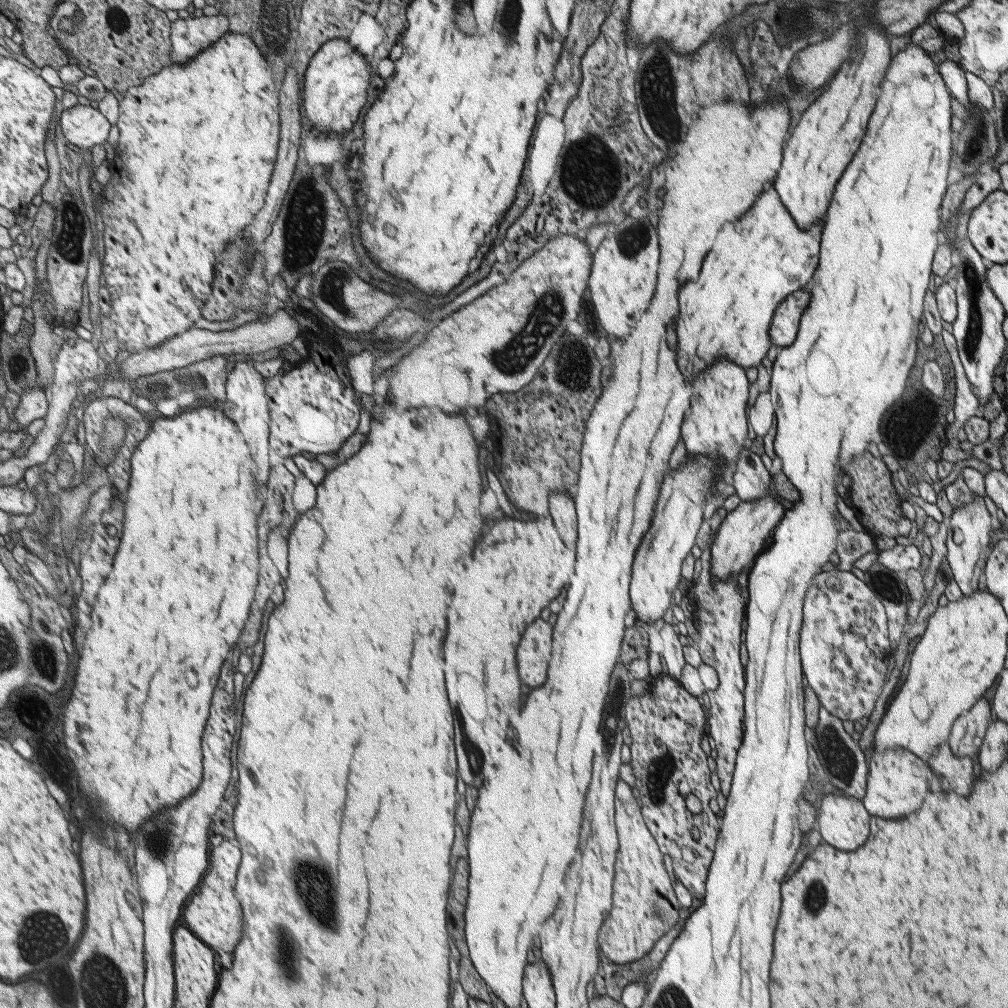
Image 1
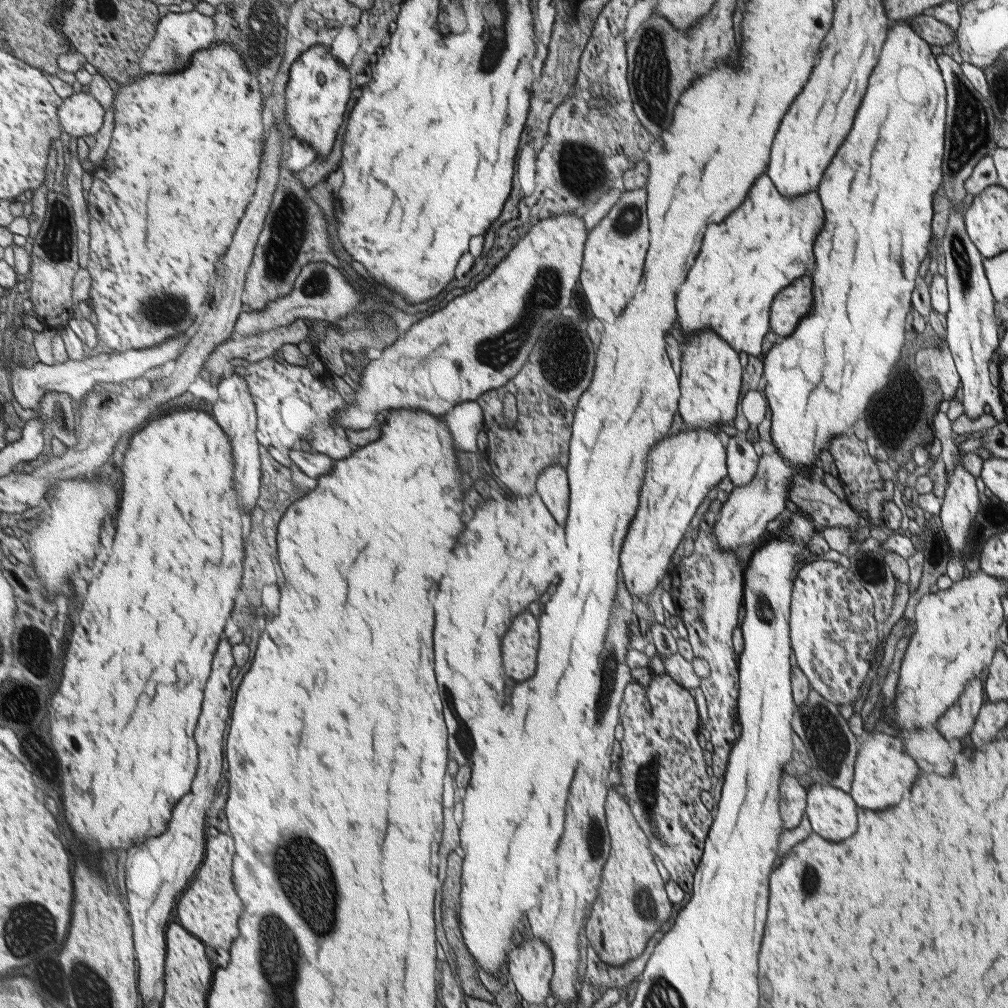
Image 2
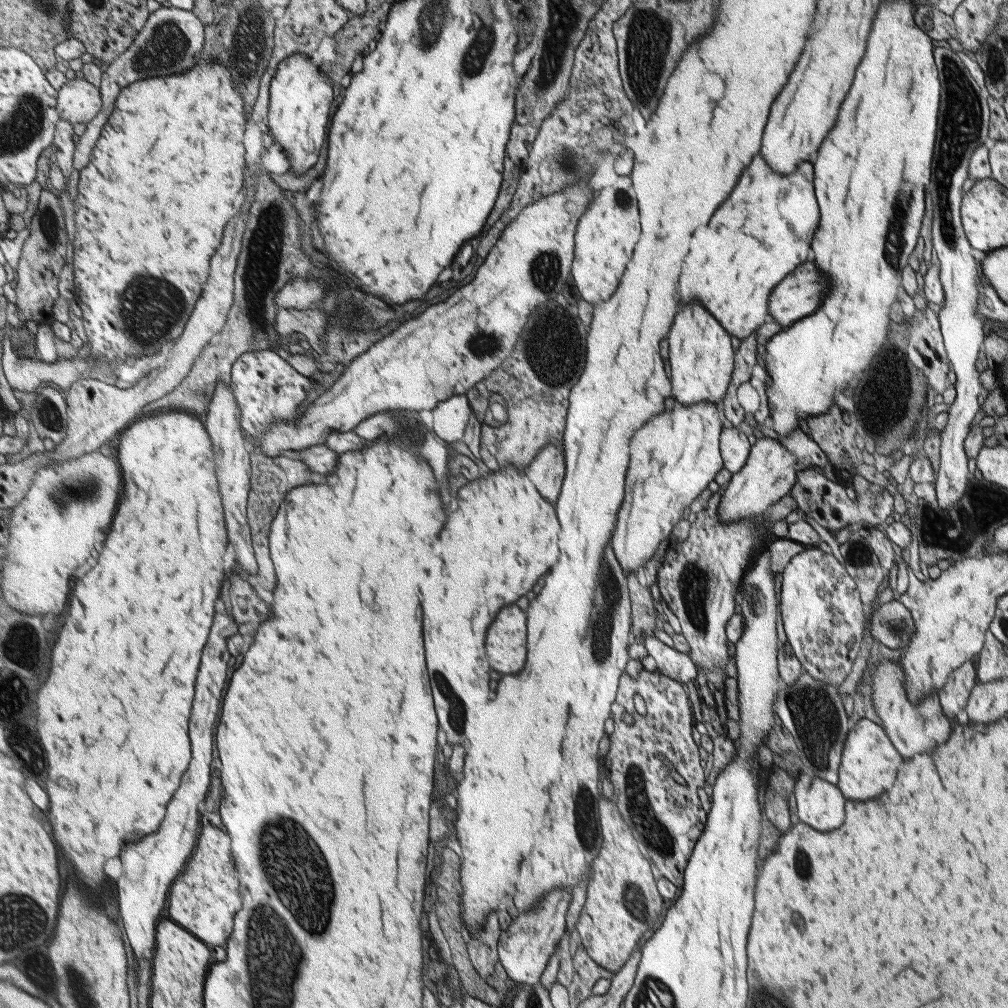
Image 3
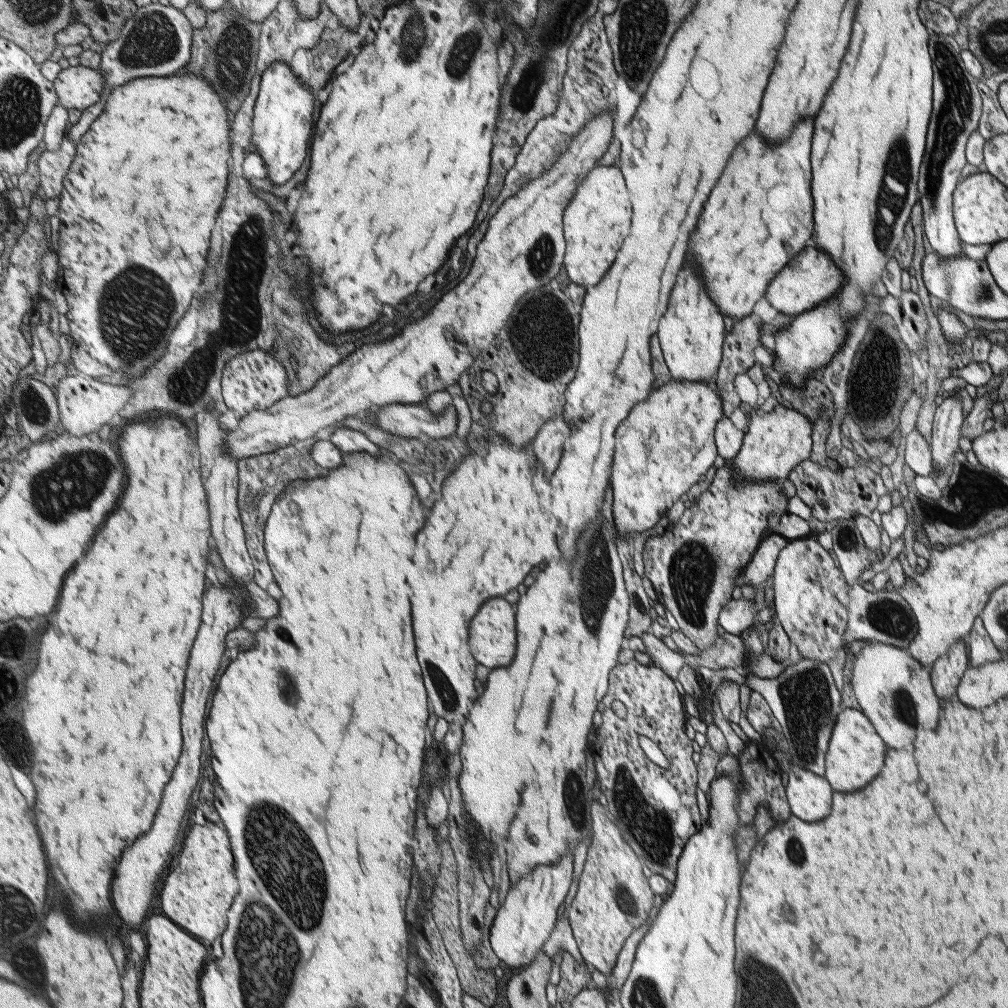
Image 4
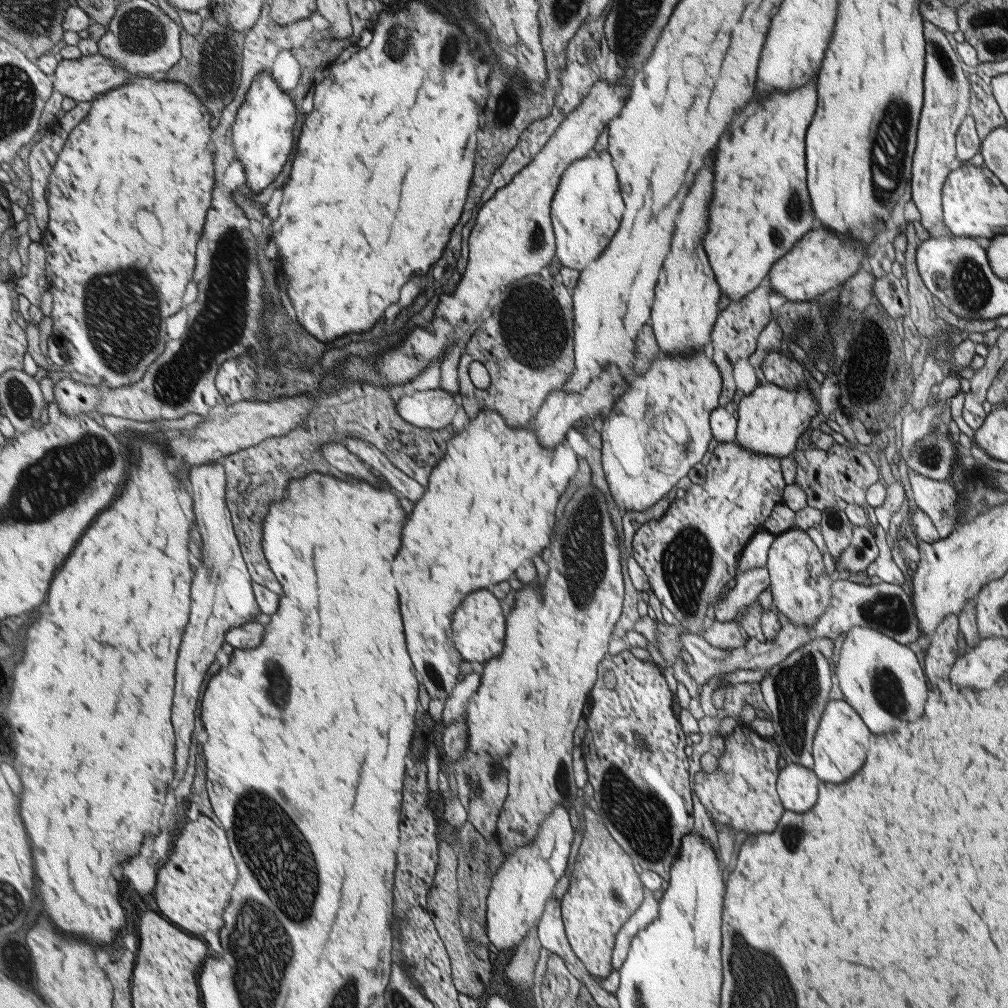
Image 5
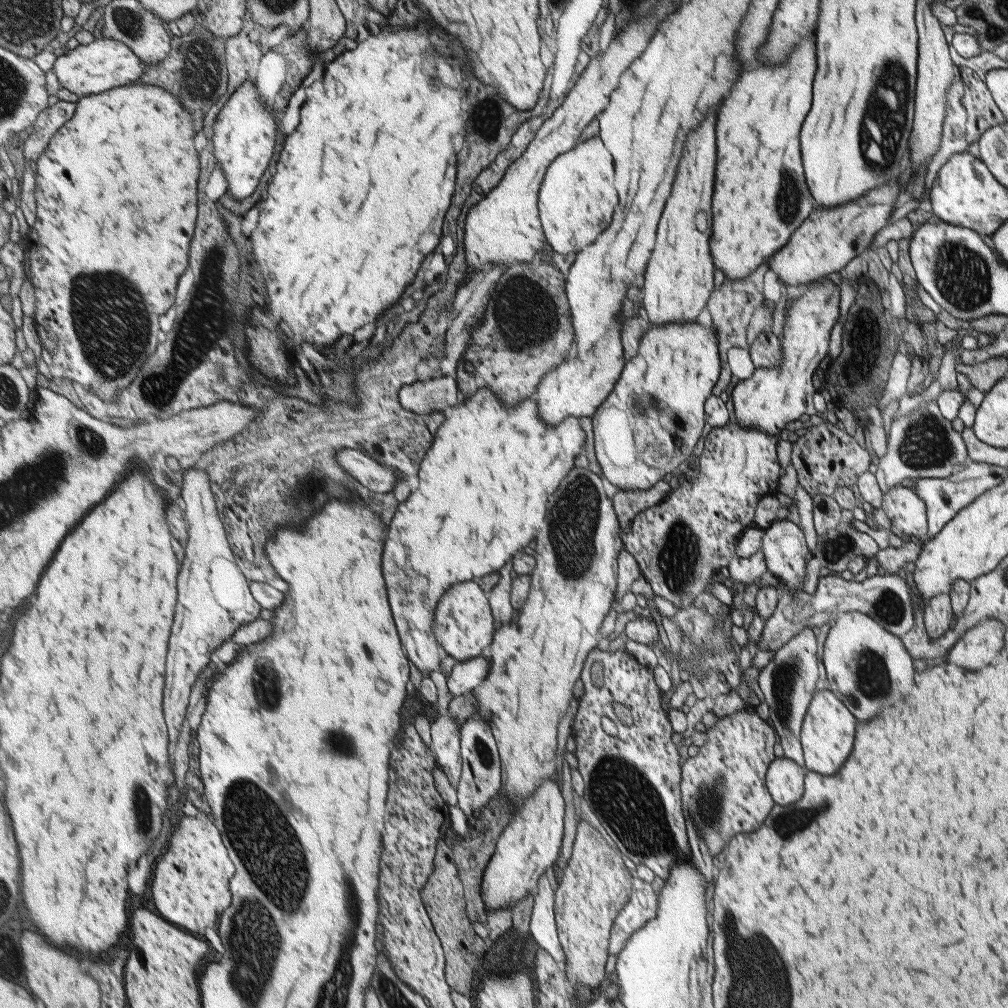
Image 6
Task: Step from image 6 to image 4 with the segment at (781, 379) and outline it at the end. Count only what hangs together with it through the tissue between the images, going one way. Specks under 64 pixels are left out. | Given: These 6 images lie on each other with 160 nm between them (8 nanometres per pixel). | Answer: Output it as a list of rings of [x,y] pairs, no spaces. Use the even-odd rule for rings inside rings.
[[[778,403],[777,407],[773,407],[769,413],[763,413],[763,415],[758,416],[755,411],[751,411],[747,418],[747,433],[742,436],[740,449],[731,460],[731,467],[735,471],[736,478],[748,480],[748,482],[753,482],[754,480],[783,481],[785,478],[788,478],[788,472],[795,468],[799,461],[809,458],[812,423],[810,420],[807,420],[806,416],[799,414],[793,408],[789,409]]]

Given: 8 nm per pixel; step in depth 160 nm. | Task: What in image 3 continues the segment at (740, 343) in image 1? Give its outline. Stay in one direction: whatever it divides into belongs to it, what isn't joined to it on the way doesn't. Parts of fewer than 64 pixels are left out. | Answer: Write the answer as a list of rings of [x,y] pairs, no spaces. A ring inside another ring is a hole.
[[[757,154],[757,158],[753,158],[753,166],[749,166],[749,170],[745,170],[745,174],[741,176],[741,182],[737,182],[737,190],[733,190],[733,194],[729,194],[729,202],[725,202],[725,206],[721,206],[721,210],[717,210],[717,214],[713,214],[713,222],[709,222],[709,226],[698,225],[691,235],[689,251],[683,258],[684,264],[679,278],[677,278],[677,284],[675,284],[676,298],[679,305],[698,302],[702,308],[705,308],[717,318],[717,321],[729,334],[732,334],[740,341],[750,334],[754,334],[758,326],[764,323],[765,314],[768,314],[767,304],[773,287],[778,282],[781,282],[793,268],[811,257],[812,237],[815,236],[816,229],[819,228],[819,212],[819,204],[816,202],[812,185],[812,163],[801,163],[790,174],[777,174],[772,168],[769,168],[763,156]]]

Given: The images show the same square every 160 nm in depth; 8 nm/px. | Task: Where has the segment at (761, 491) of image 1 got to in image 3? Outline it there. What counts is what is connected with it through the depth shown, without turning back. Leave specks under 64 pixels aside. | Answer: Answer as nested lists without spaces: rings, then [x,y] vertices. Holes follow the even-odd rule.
[[[731,427],[721,430],[720,449],[724,457],[725,470],[735,474],[740,468],[743,468],[750,445],[741,431],[736,427]]]

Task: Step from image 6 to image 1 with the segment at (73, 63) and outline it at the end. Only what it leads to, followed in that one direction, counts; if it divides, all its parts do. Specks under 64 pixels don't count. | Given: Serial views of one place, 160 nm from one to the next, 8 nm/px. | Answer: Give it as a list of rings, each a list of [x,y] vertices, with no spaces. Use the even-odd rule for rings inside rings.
[[[78,104],[65,108],[59,117],[67,141],[79,148],[106,145],[112,132],[112,122],[98,109]]]

